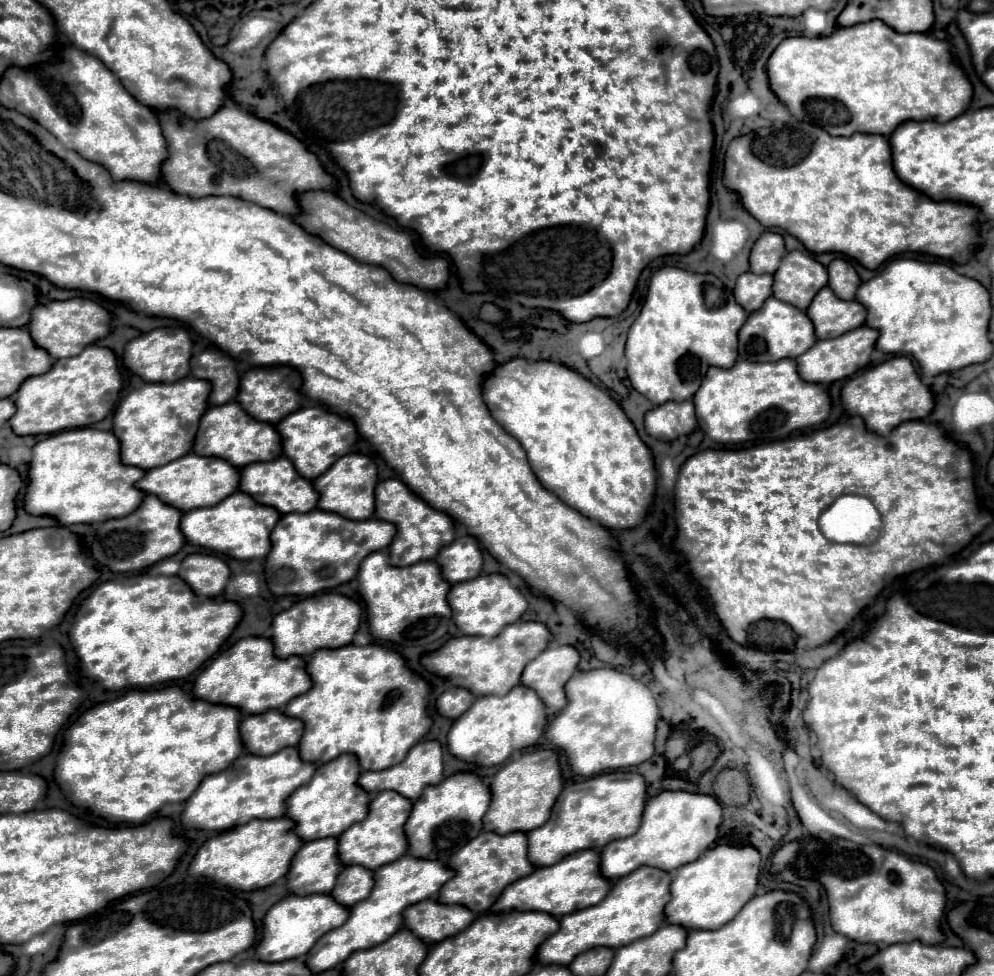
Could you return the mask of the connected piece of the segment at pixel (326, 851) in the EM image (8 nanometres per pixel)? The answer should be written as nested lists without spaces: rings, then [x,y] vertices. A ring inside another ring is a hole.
[[[338,838],[304,842],[292,860],[288,872],[288,890],[292,894],[328,894],[332,892],[344,864],[338,852]]]

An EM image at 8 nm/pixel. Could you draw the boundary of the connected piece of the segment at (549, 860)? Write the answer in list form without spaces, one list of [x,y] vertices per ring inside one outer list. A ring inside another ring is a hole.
[[[608,772],[568,784],[552,808],[550,820],[528,832],[528,856],[534,866],[552,866],[576,850],[602,850],[604,844],[636,834],[646,804],[646,782],[638,772]]]

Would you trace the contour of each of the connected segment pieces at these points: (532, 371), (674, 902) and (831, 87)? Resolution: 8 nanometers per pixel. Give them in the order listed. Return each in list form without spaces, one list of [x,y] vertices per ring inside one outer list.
[[[512,358],[500,366],[496,366],[496,372],[492,372],[492,376],[488,376],[488,380],[484,380],[484,402],[488,404],[494,420],[512,436],[516,436],[516,440],[520,440],[522,448],[528,454],[528,462],[536,474],[536,478],[540,480],[540,484],[544,484],[544,488],[548,488],[552,494],[556,494],[560,500],[564,500],[564,504],[568,504],[570,508],[578,510],[582,516],[588,516],[590,520],[598,522],[604,528],[616,528],[616,530],[628,530],[628,528],[636,528],[644,522],[644,518],[648,516],[654,496],[656,496],[656,468],[654,468],[654,456],[652,450],[640,440],[634,424],[630,422],[630,418],[624,414],[624,410],[616,404],[616,400],[610,398],[610,394],[606,390],[602,390],[600,386],[592,384],[590,380],[586,380],[584,376],[580,376],[578,372],[556,364],[556,362],[548,362],[548,360],[524,360],[524,358]]]
[[[718,844],[698,860],[672,872],[672,898],[666,908],[670,924],[716,930],[730,922],[740,908],[754,898],[760,876],[760,852],[752,844]]]
[[[872,20],[868,24],[856,24],[850,28],[838,28],[830,38],[818,36],[818,38],[806,38],[806,36],[798,36],[798,38],[786,38],[770,56],[768,60],[768,78],[770,78],[770,88],[778,94],[778,98],[788,106],[788,110],[800,120],[800,122],[808,122],[812,126],[820,126],[824,128],[828,134],[832,136],[852,136],[856,132],[866,132],[866,134],[882,134],[882,136],[890,136],[900,124],[908,122],[908,120],[934,120],[934,122],[948,122],[960,114],[964,114],[972,102],[974,96],[974,86],[968,78],[968,74],[964,72],[962,64],[958,62],[956,56],[952,56],[952,48],[946,40],[938,40],[932,34],[900,34],[894,28],[890,28],[888,24],[884,24],[882,20]]]

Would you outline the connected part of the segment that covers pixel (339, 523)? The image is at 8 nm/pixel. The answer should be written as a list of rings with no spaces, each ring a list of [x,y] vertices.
[[[312,510],[306,514],[282,516],[272,530],[272,552],[266,560],[266,582],[274,596],[312,596],[338,588],[356,578],[364,556],[386,550],[396,536],[396,526],[384,520],[348,520],[334,512]]]

